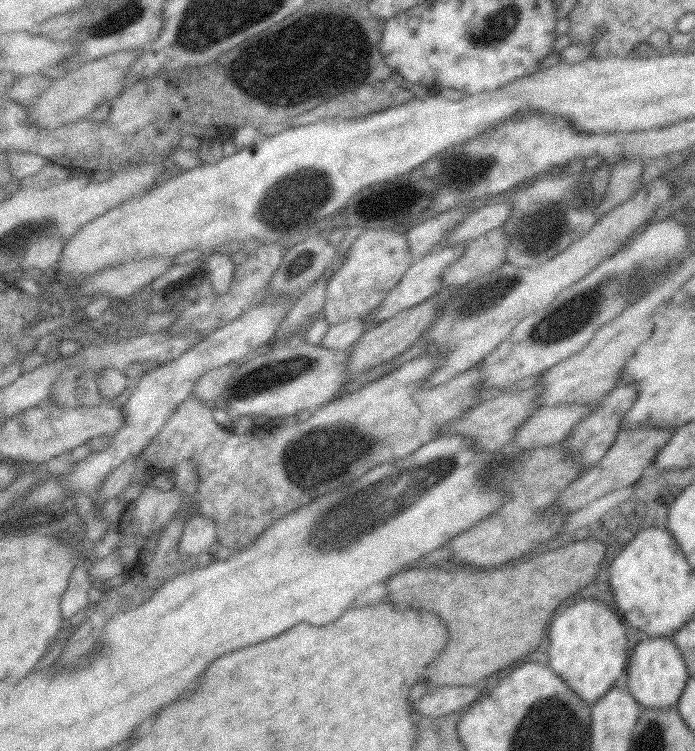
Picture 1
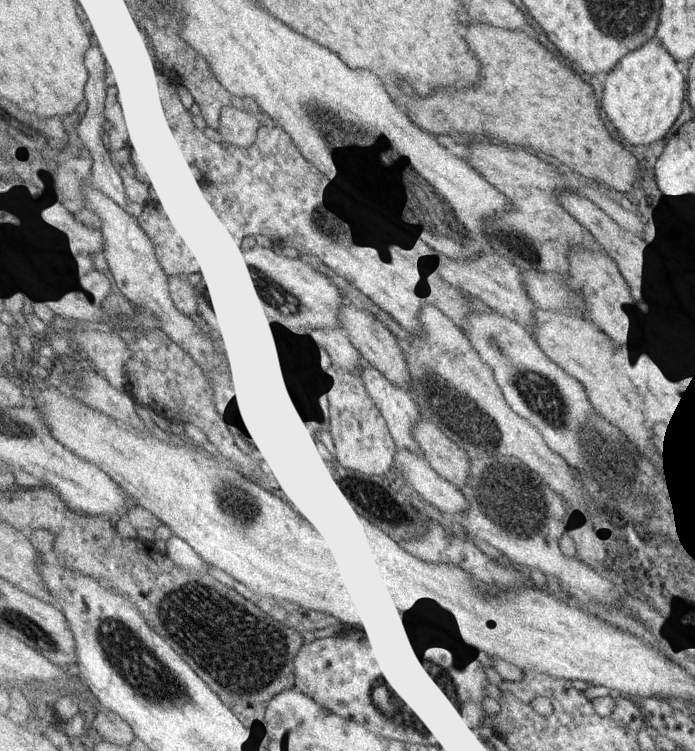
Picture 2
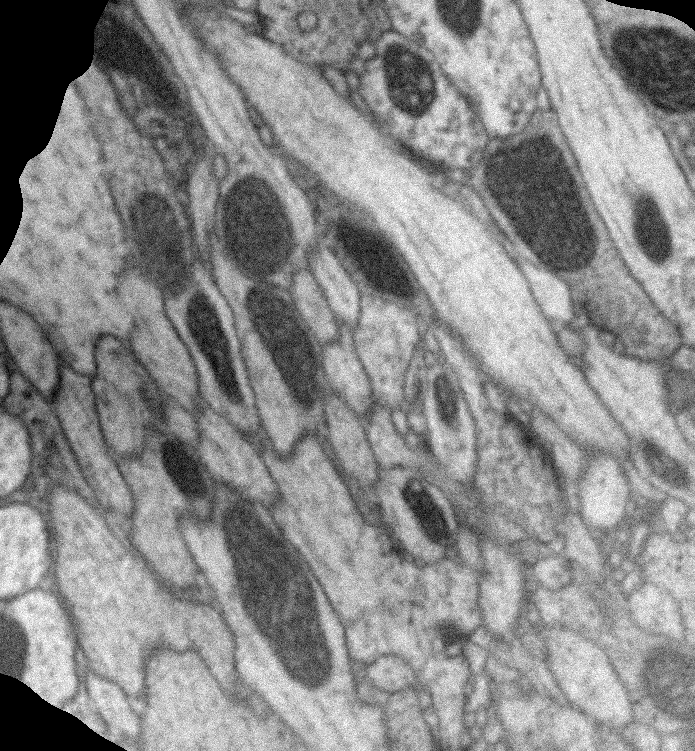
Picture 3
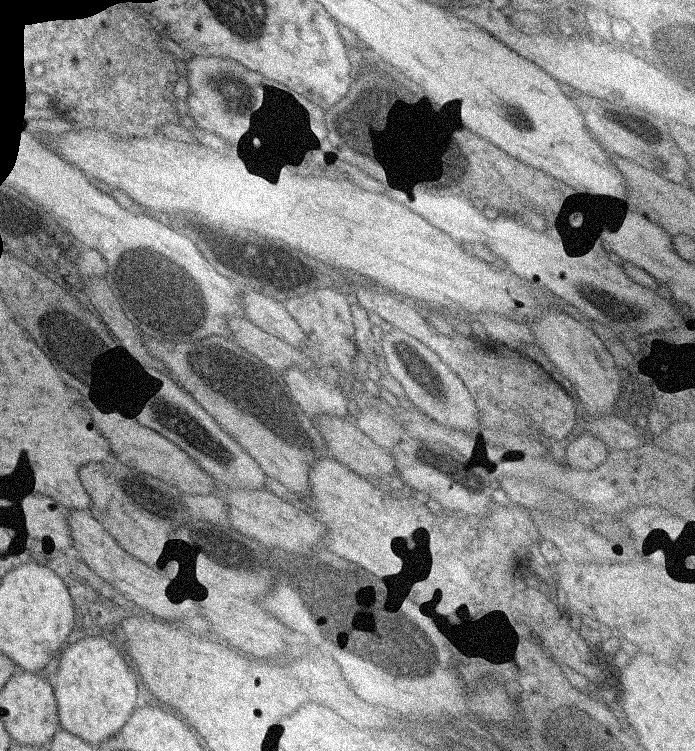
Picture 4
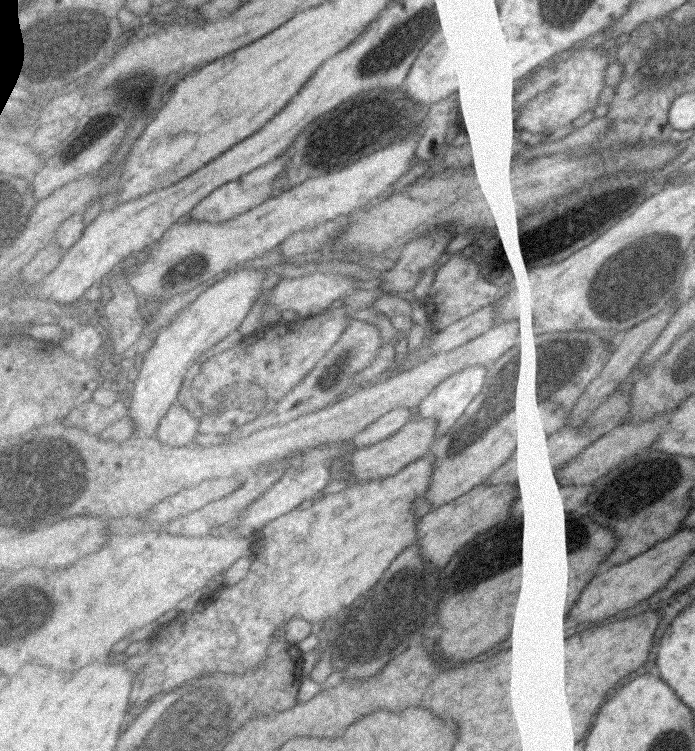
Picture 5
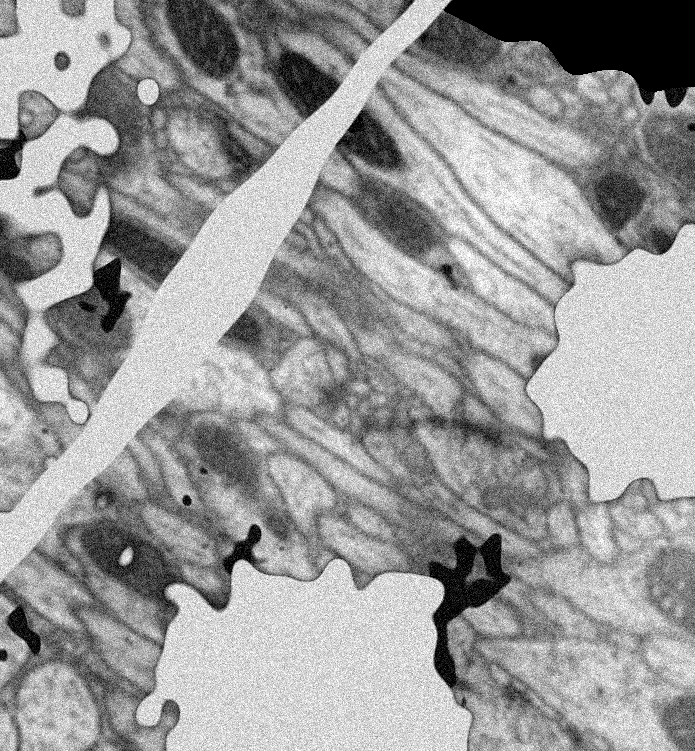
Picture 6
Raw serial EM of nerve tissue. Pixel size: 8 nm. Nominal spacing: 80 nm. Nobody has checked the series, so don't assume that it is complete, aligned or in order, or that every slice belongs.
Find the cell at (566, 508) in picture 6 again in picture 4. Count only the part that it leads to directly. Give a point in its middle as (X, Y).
(588, 453)

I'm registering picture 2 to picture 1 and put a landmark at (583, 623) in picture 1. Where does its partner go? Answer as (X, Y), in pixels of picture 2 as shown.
(637, 111)

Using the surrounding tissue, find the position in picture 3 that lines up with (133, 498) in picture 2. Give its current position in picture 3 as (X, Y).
(585, 366)

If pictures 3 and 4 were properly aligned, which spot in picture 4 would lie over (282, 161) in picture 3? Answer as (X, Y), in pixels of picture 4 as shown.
(151, 223)

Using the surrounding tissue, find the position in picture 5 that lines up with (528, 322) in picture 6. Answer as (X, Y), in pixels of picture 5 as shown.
(217, 222)

